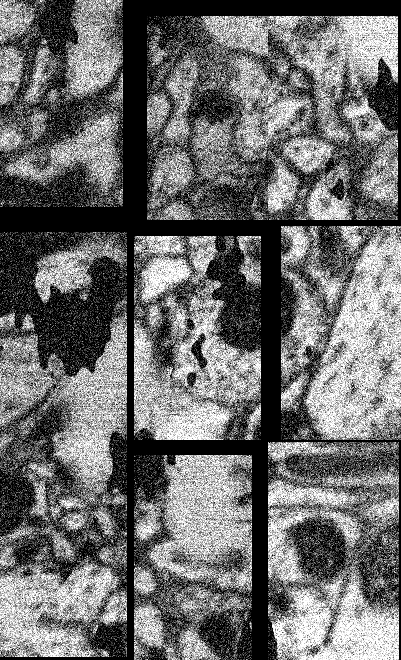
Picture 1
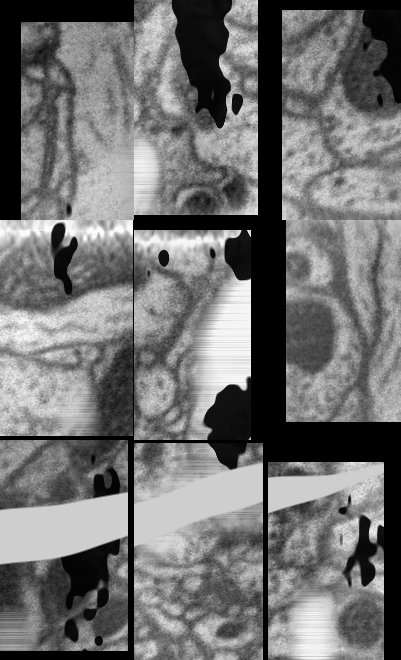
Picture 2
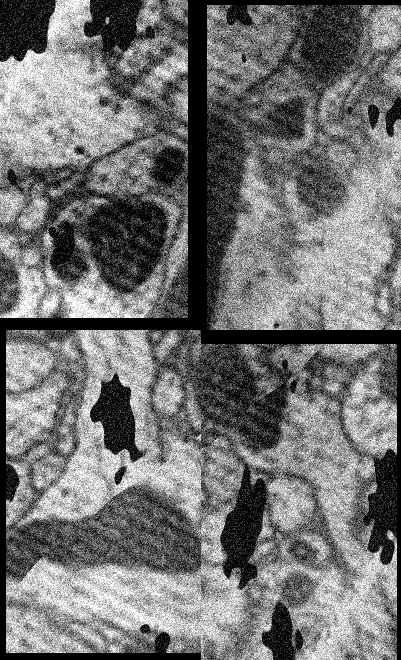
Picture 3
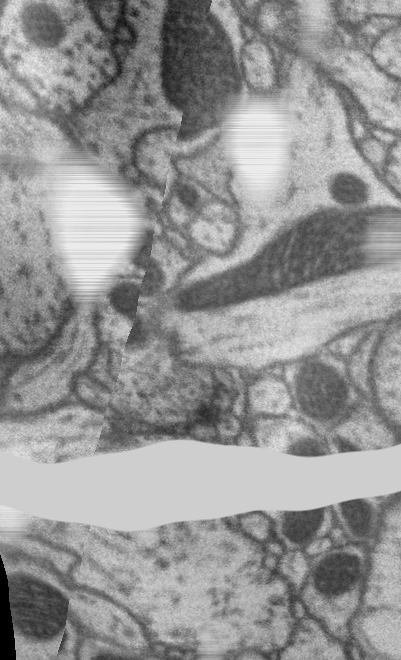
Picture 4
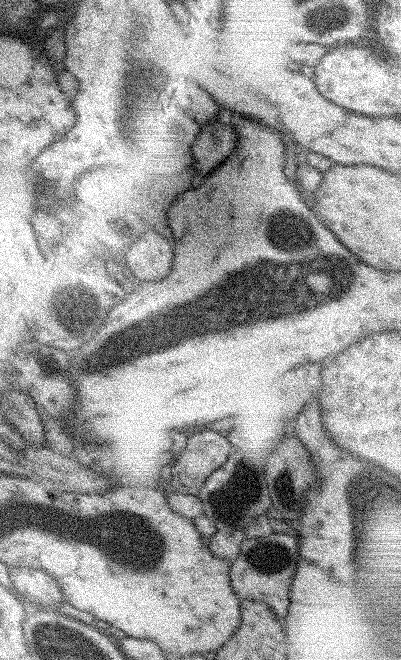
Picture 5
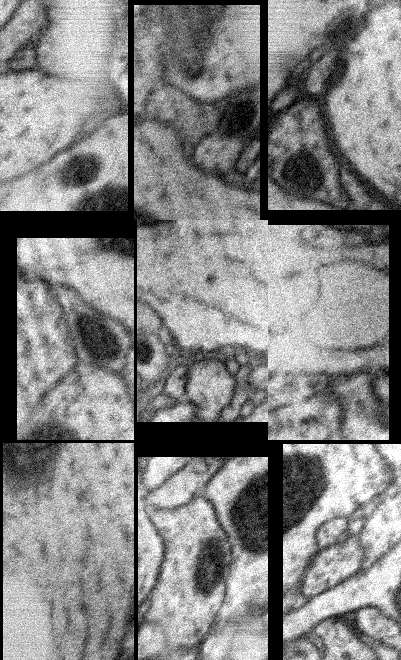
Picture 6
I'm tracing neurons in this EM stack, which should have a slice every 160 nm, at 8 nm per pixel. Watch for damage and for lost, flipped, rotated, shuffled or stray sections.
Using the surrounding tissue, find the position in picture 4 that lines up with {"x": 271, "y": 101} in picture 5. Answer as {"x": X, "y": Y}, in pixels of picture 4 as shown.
{"x": 330, "y": 67}

